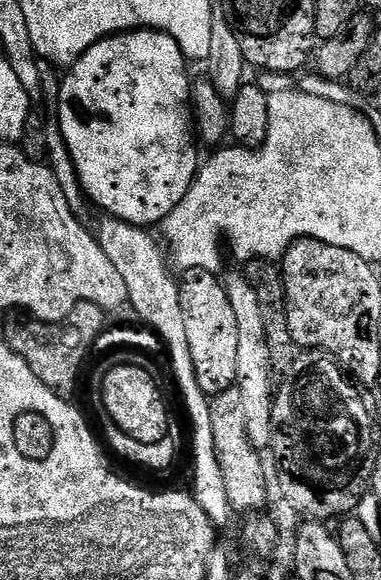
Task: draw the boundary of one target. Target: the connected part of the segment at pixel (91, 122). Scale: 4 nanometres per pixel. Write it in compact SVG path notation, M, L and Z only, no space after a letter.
M127 30L123 34L110 34L103 41L96 42L75 65L68 67L66 74L69 75L62 80L61 91L57 94L57 122L61 125L61 138L69 149L69 158L73 161L74 168L77 169L77 182L84 197L89 197L108 217L118 218L132 226L156 227L177 207L179 200L187 196L193 179L197 177L199 158L197 162L198 143L195 141L195 126L191 121L191 77L185 71L185 65L185 53L181 51L179 44L175 44L171 35L164 34L161 30Z

